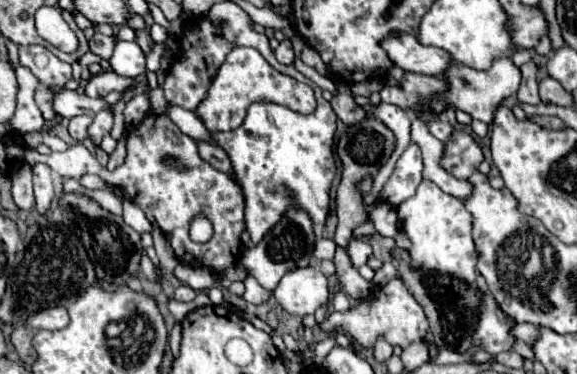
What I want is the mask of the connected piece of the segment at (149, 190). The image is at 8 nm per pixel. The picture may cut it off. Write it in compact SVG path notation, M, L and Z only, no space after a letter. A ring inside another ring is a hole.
M157 86L149 92L149 102L151 102L151 106L149 106L145 118L127 136L127 158L125 158L123 166L119 166L115 172L105 172L105 180L119 186L129 200L133 200L135 204L141 206L141 210L147 214L149 220L155 220L159 224L159 228L163 228L167 232L171 248L179 262L203 264L203 266L213 268L215 272L221 272L221 270L229 268L231 264L235 264L243 254L241 234L245 232L245 198L243 198L241 186L231 176L215 170L209 162L205 162L199 156L197 140L183 134L179 130L179 126L169 118L167 110L171 108L171 104L163 94L163 86ZM197 214L205 214L213 224L213 236L211 236L211 240L207 240L203 244L193 242L189 236L191 220Z

